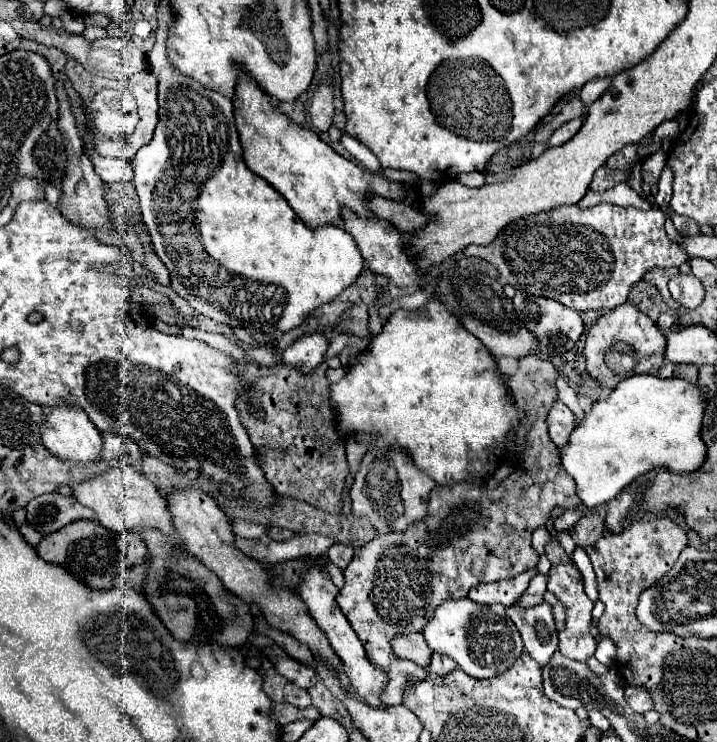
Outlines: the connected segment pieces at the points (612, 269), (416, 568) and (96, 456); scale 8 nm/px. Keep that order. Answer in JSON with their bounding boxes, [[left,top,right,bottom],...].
[[463,202,689,312],[337,388,581,706],[41,406,103,464]]

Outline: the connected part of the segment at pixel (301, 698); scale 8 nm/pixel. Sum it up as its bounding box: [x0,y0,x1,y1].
[283,682,311,708]

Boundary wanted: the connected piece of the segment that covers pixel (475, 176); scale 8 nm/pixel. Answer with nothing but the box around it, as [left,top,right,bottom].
[457,172,485,188]

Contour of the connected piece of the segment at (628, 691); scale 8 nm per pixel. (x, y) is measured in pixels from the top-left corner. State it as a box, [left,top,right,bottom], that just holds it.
[625,686,651,714]

